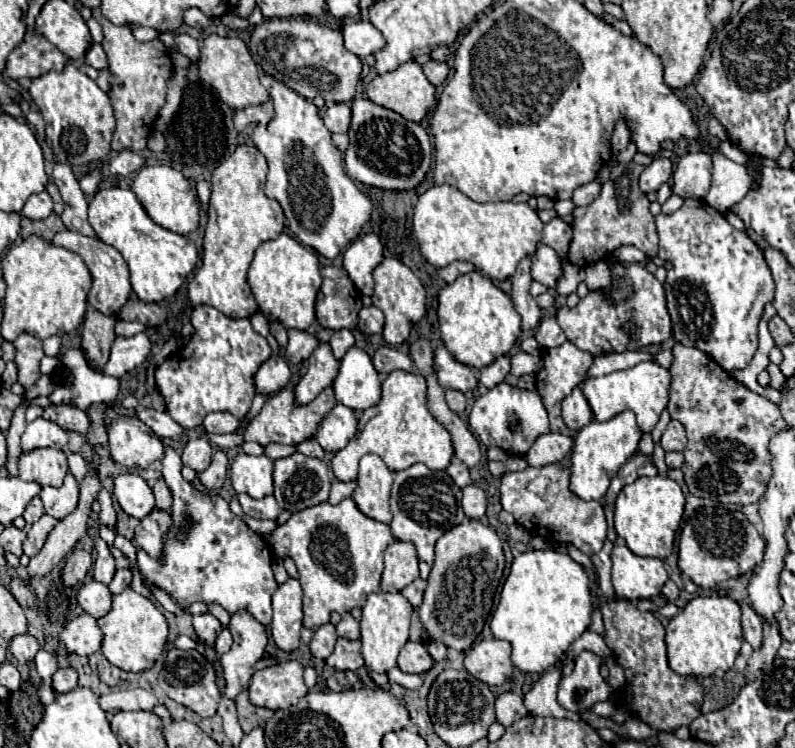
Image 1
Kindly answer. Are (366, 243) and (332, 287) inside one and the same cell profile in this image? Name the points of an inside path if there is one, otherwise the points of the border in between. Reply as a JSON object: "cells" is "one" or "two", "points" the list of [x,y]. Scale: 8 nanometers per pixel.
{"cells":"two","points":[[340,265],[347,271],[347,274],[349,274],[349,278],[351,278],[353,284],[355,284],[355,286],[360,290],[360,293],[364,297]]}

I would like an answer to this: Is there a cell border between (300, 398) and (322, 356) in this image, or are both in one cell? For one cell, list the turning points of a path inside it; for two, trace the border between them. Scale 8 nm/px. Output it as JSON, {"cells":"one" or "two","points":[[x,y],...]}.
{"cells":"one","points":[[303,387],[320,374],[330,363]]}

